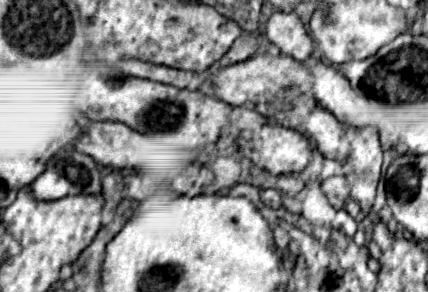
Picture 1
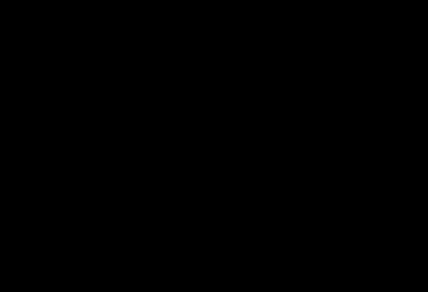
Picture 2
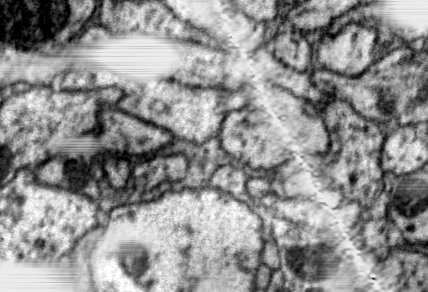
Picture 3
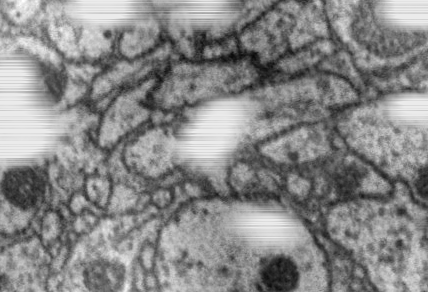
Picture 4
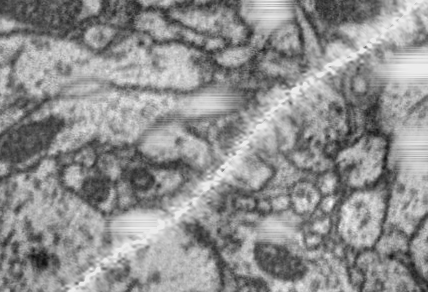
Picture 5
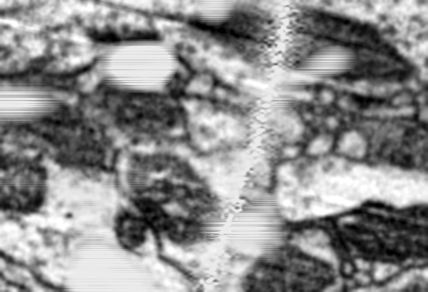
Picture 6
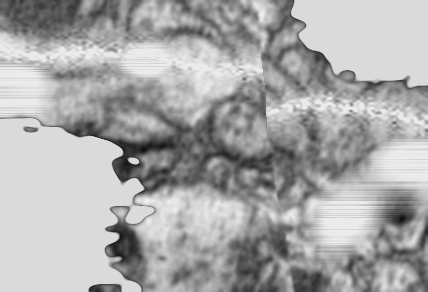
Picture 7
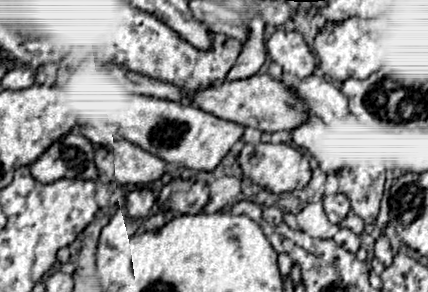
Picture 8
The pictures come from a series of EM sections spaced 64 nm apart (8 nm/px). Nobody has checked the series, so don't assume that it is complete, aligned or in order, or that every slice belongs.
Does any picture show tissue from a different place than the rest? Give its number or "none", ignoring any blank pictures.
6

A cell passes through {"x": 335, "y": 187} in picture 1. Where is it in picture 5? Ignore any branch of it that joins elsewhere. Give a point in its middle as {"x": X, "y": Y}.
{"x": 304, "y": 198}

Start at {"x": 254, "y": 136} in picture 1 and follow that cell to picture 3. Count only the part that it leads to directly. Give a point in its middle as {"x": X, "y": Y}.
{"x": 257, "y": 140}

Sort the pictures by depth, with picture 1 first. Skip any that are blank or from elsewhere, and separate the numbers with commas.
1, 8, 4, 3, 7, 5

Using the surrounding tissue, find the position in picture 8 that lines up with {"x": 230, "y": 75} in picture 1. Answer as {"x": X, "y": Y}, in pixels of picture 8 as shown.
{"x": 233, "y": 93}

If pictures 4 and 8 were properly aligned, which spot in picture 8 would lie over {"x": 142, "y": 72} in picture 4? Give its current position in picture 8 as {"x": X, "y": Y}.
{"x": 288, "y": 90}

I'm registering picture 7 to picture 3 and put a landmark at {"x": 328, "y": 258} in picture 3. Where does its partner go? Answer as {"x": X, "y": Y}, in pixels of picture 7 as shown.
{"x": 326, "y": 290}

